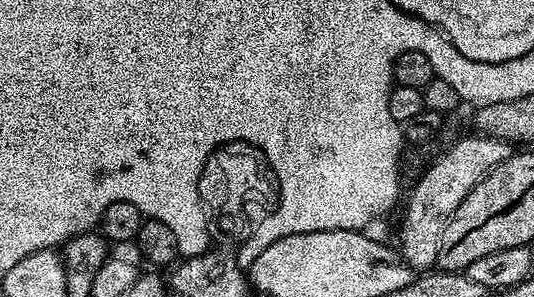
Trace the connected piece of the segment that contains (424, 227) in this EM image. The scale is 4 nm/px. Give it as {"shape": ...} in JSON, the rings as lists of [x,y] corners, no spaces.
{"shape":[[[471,133],[471,138],[462,138],[455,146],[450,146],[422,175],[410,194],[410,203],[406,206],[406,219],[402,222],[402,246],[400,253],[404,261],[418,272],[426,272],[438,266],[440,256],[440,240],[444,240],[444,228],[448,228],[451,216],[460,208],[464,196],[472,192],[472,188],[492,168],[496,168],[504,160],[508,160],[512,153],[509,142],[501,142],[499,138],[487,138],[484,134]]]}

